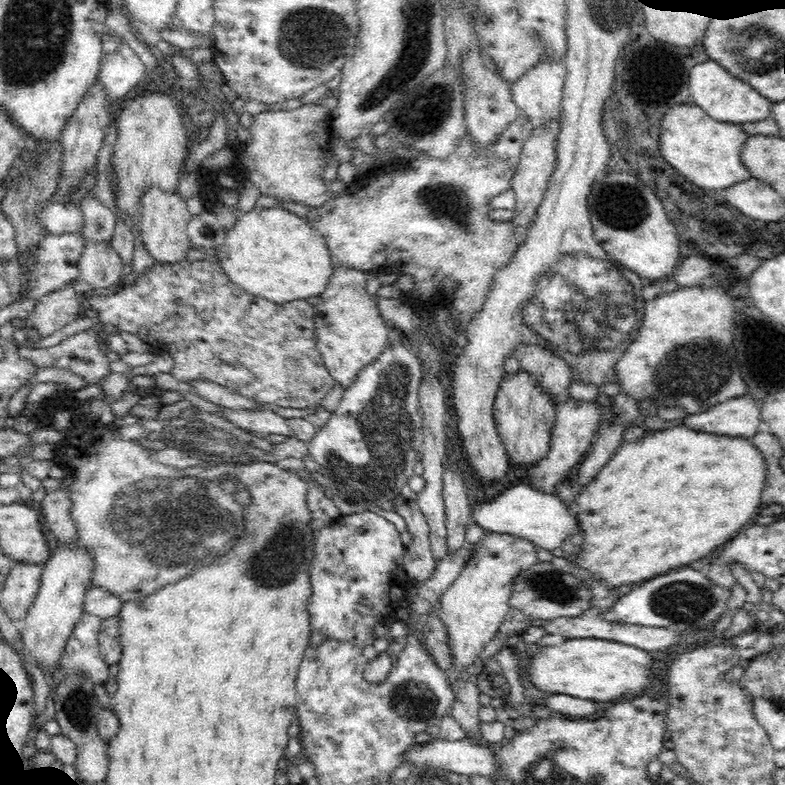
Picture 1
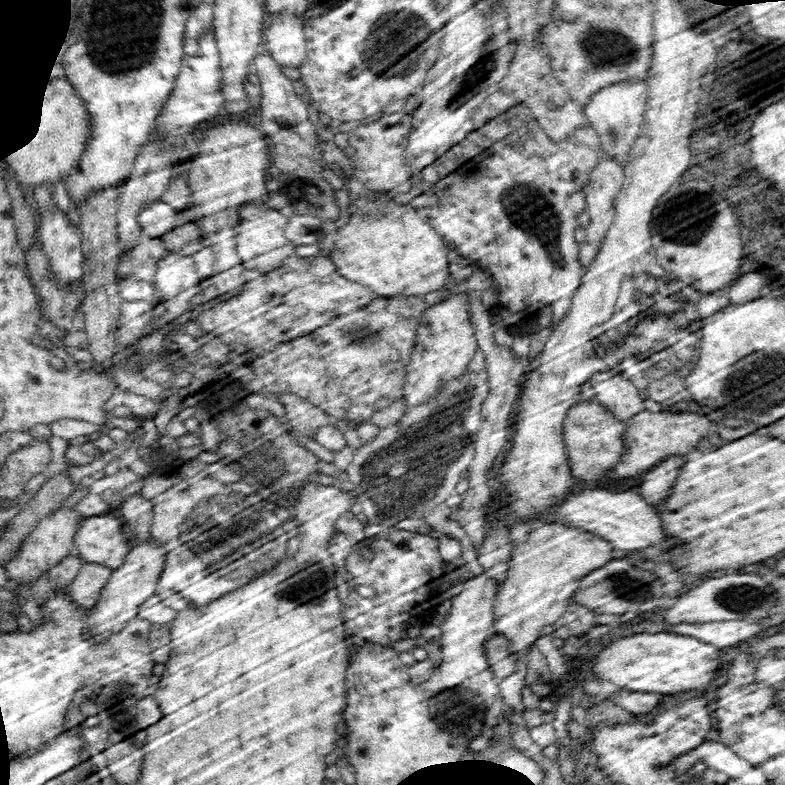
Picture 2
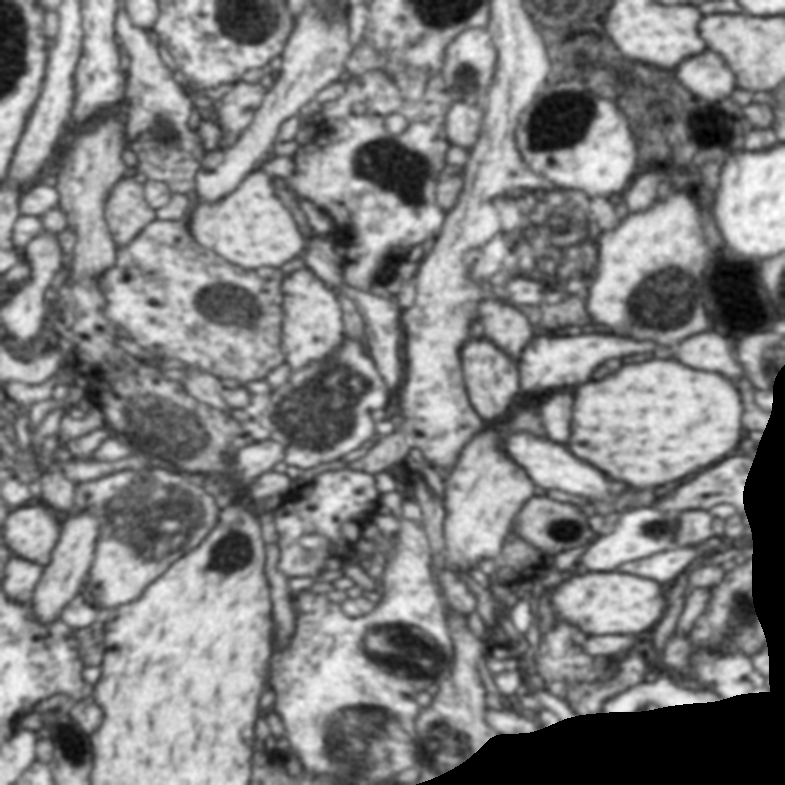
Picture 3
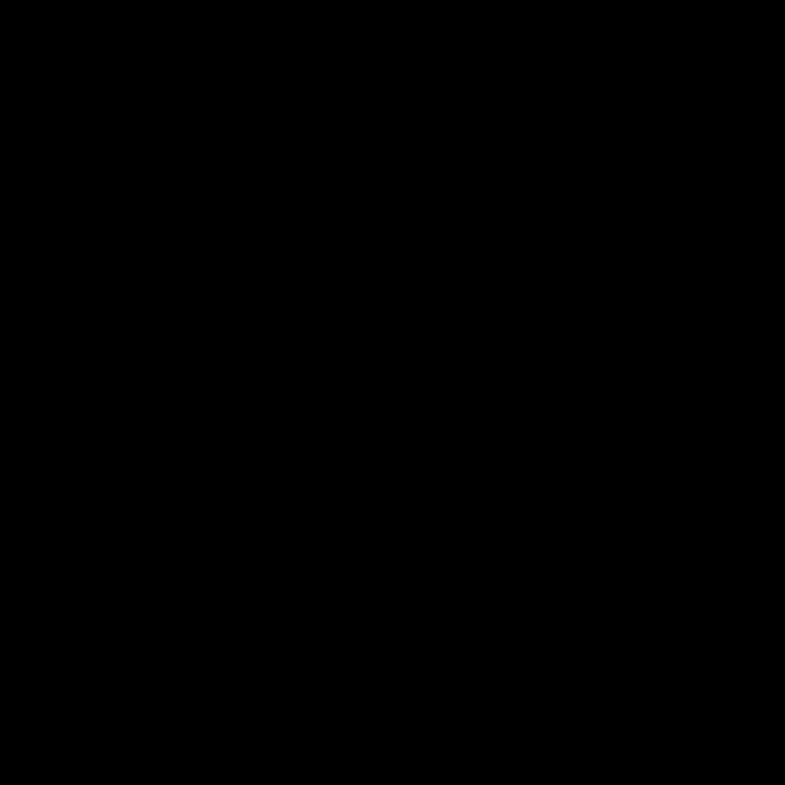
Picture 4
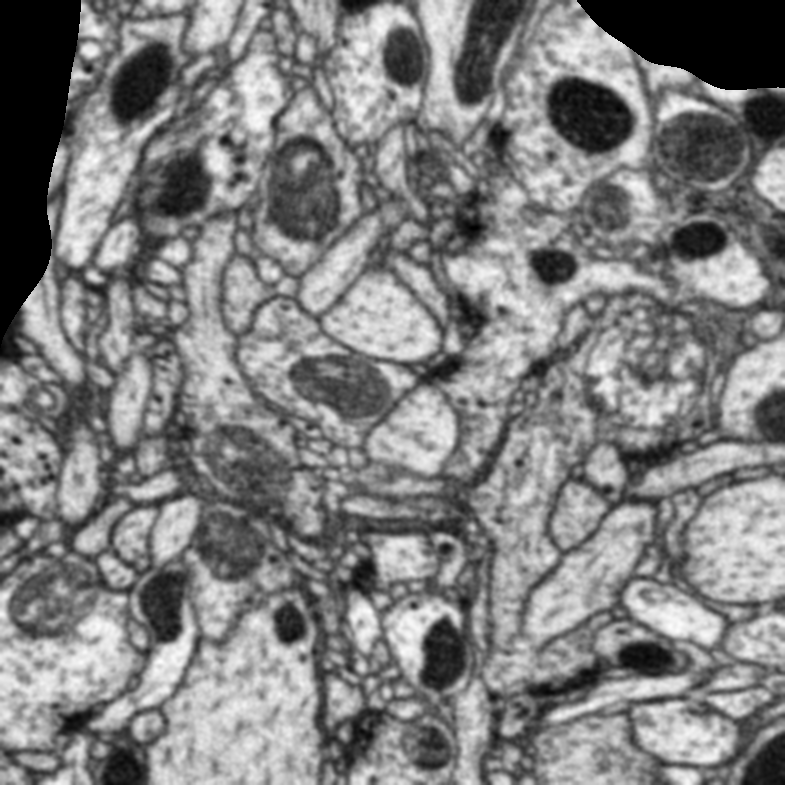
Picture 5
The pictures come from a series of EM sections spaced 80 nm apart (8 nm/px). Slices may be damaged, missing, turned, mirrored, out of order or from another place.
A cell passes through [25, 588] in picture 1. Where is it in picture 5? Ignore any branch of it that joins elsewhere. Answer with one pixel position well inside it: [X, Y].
[117, 577]

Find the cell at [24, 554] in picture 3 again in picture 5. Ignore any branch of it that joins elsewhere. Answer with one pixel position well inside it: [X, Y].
[132, 535]

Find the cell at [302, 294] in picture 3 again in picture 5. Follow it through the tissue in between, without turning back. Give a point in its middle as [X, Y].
[419, 437]

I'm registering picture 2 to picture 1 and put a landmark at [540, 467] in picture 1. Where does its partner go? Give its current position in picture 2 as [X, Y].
[608, 470]

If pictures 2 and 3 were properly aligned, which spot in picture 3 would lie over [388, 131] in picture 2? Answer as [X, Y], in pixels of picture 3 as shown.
[244, 96]

